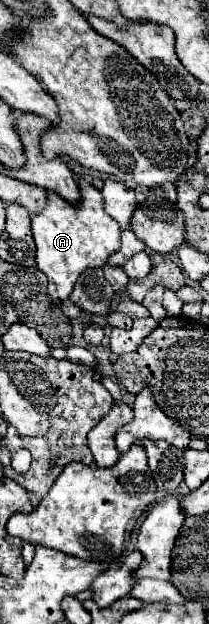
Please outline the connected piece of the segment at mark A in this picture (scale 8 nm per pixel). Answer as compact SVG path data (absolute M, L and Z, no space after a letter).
M79 181L79 189L81 205L67 205L65 199L55 193L49 193L47 207L31 219L33 239L37 245L37 267L49 279L47 293L53 303L61 303L71 295L75 281L85 269L105 267L109 255L119 251L121 245L119 223L105 213L101 191L97 191L87 181Z

